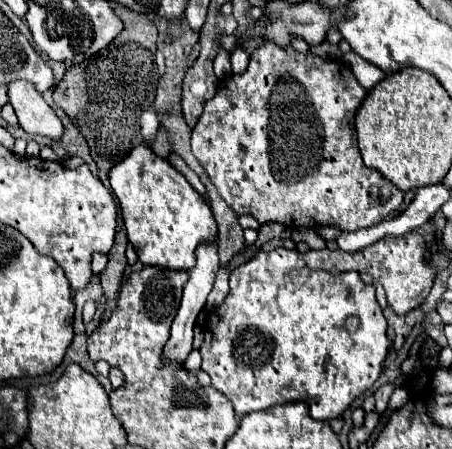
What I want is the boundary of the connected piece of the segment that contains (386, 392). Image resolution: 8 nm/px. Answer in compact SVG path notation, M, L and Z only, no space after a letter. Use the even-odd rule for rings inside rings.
M384 384L384 386L380 386L380 388L374 392L376 410L386 410L386 408L388 408L388 398L390 398L392 392L394 392L394 386L392 386L392 384Z

